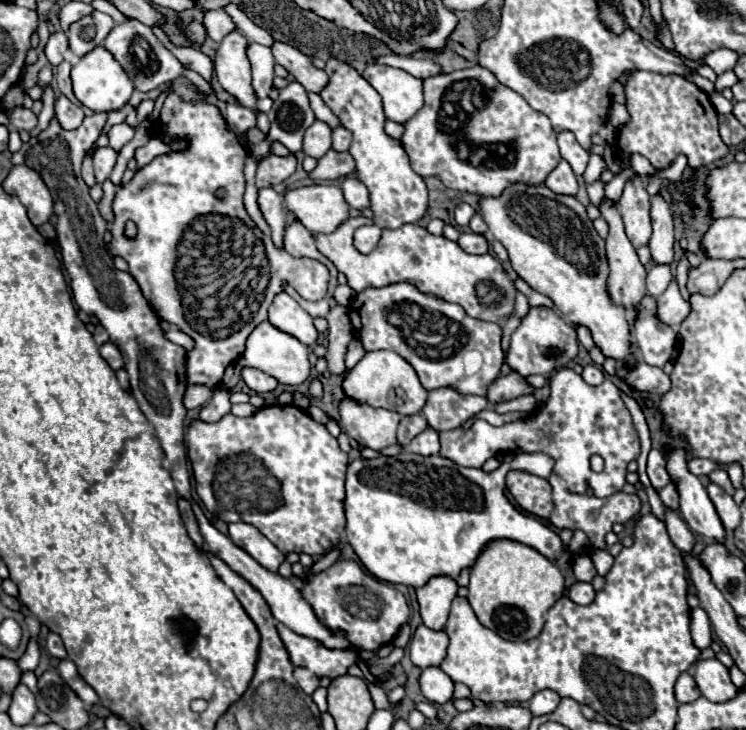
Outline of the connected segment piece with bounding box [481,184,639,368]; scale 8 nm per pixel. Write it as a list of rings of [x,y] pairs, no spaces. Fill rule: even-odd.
[[[513,184],[499,198],[481,198],[481,216],[493,238],[507,248],[513,270],[533,290],[551,298],[565,320],[589,328],[605,358],[613,358],[625,368],[637,366],[627,310],[615,304],[607,290],[605,240],[595,232],[587,210],[575,196],[555,194],[547,186]]]

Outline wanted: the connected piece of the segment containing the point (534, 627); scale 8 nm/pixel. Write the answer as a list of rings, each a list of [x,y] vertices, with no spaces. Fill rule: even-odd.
[[[491,540],[471,566],[469,602],[479,622],[505,640],[531,640],[543,624],[545,612],[563,596],[565,580],[561,570],[535,548],[515,540]]]

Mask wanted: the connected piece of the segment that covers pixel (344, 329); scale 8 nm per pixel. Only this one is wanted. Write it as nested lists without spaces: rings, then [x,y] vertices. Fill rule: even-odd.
[[[335,306],[327,314],[327,322],[329,322],[329,344],[327,344],[327,348],[329,348],[329,352],[325,358],[329,364],[329,372],[333,372],[333,374],[345,372],[343,358],[347,352],[347,344],[355,336],[347,314],[349,314],[349,310],[345,306]]]

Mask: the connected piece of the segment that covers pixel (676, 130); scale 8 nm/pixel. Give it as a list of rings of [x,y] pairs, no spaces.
[[[635,72],[625,84],[627,110],[631,122],[619,130],[617,146],[619,158],[627,168],[627,158],[633,152],[643,154],[655,168],[663,168],[679,154],[687,154],[689,166],[711,164],[717,158],[723,158],[729,150],[717,132],[717,112],[711,106],[705,92],[695,84],[687,82],[677,74],[655,74],[655,72]]]

